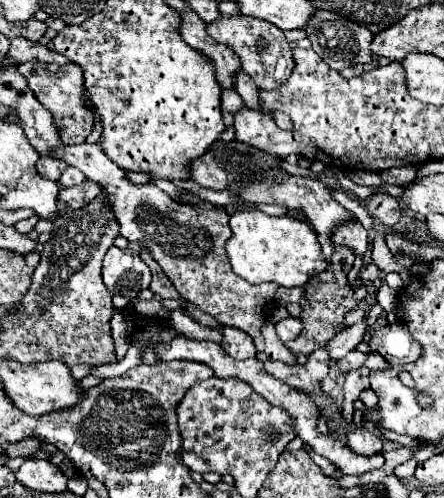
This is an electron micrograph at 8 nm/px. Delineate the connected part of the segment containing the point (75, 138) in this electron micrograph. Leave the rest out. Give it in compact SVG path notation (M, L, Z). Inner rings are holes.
M24 63L18 71L28 79L28 87L34 91L36 99L52 113L54 127L64 145L84 143L94 127L94 113L88 109L88 91L84 87L82 67L76 63L68 65L48 65L48 63Z

